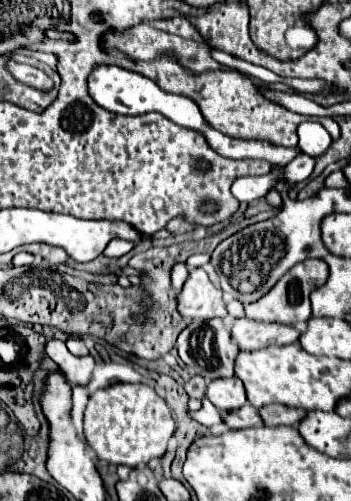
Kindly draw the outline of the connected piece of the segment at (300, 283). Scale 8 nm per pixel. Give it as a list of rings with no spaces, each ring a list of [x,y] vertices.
[[[307,259],[299,265],[295,265],[287,275],[283,275],[283,279],[279,279],[275,283],[275,287],[259,301],[245,305],[245,315],[257,321],[277,321],[277,323],[285,323],[285,325],[295,325],[301,321],[307,321],[311,317],[311,301],[309,295],[311,291],[315,291],[315,287],[321,287],[327,281],[329,275],[329,267],[325,261],[321,259]]]

